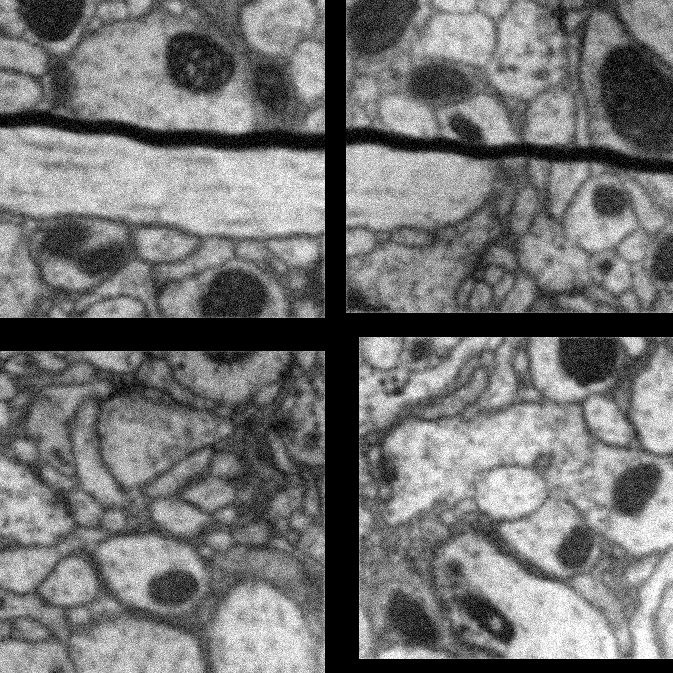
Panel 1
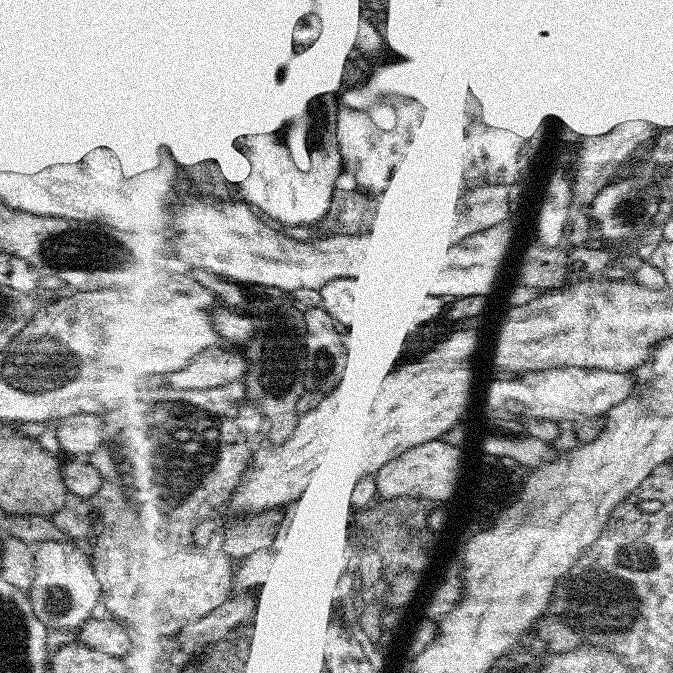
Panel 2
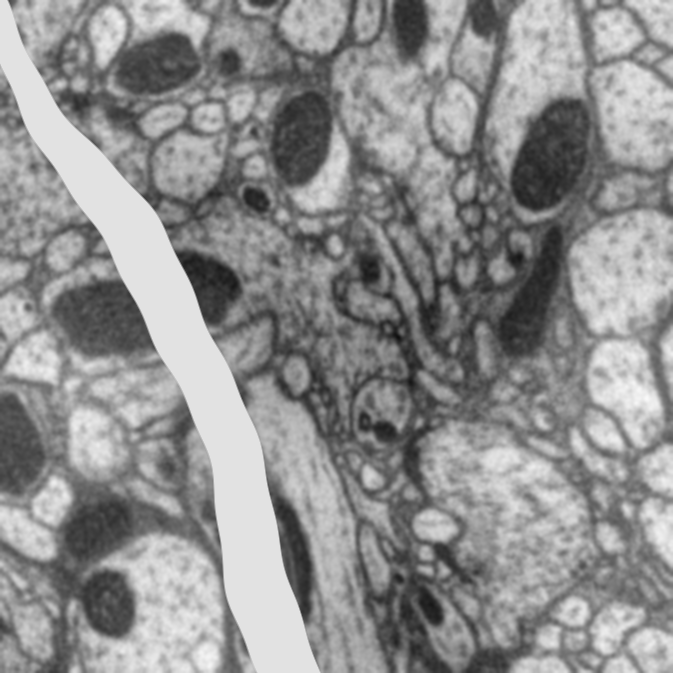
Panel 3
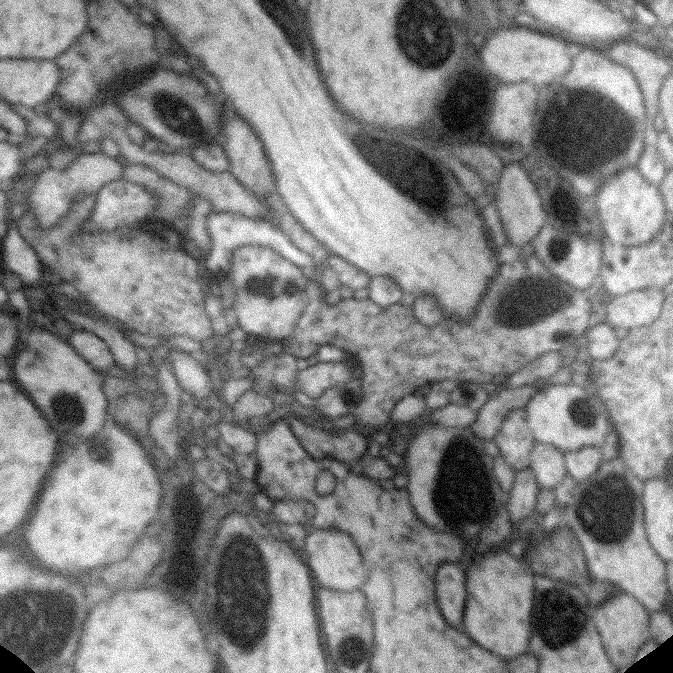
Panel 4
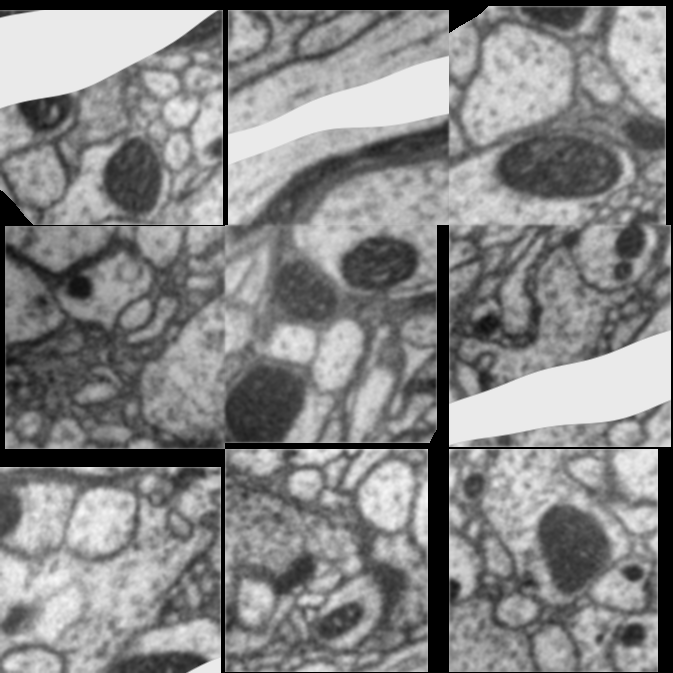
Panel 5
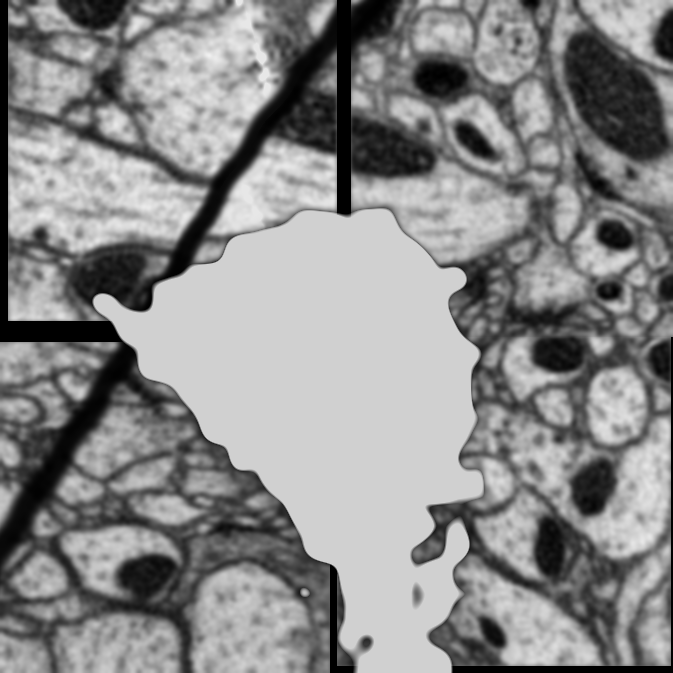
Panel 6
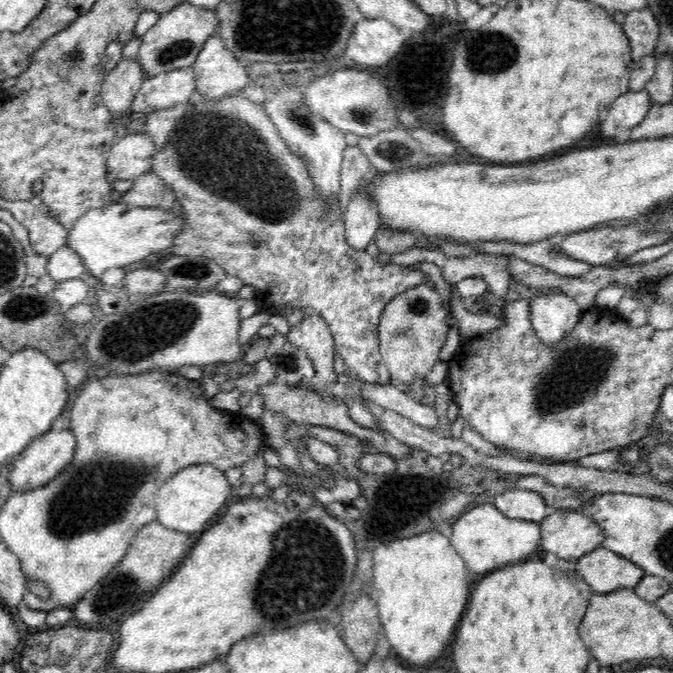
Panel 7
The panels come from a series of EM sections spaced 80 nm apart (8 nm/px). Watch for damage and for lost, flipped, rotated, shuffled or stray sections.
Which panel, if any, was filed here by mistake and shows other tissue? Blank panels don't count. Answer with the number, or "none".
2

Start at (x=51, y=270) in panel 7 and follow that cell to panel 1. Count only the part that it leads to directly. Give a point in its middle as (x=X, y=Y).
(x=612, y=271)

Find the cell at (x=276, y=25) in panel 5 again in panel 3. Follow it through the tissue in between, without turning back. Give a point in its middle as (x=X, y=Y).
(x=377, y=512)

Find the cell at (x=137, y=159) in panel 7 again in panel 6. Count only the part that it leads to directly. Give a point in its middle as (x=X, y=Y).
(x=545, y=152)

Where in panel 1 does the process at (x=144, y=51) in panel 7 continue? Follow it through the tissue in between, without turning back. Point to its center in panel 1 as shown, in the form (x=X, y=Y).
(x=473, y=39)

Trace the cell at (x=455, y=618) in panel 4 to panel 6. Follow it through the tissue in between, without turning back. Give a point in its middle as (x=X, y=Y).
(x=554, y=405)

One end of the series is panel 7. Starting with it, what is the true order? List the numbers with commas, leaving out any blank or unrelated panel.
7, 3, 5, 4, 1, 6

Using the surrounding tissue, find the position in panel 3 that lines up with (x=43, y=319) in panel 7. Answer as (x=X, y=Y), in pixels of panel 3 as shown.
(x=249, y=76)

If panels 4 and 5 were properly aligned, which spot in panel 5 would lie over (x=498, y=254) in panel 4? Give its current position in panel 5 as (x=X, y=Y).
(x=626, y=523)

